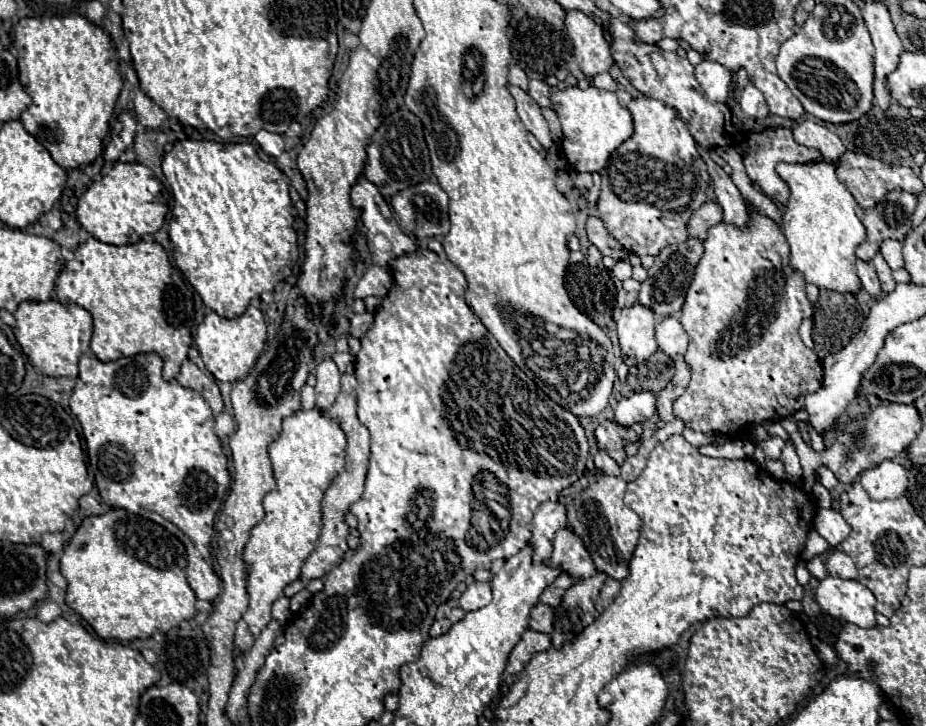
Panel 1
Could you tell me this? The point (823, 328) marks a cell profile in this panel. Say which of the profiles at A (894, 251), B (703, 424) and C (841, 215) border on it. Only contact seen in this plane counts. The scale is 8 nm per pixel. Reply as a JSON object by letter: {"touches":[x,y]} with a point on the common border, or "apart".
{"A":"apart","B":{"touches":[816,355]},"C":{"touches":[836,291]}}

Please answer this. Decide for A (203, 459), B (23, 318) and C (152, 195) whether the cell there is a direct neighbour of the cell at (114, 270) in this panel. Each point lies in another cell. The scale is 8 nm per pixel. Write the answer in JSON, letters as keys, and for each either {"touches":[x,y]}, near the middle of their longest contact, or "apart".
{"A":{"touches":[136,354]},"B":{"touches":[88,312]},"C":{"touches":[117,244]}}

